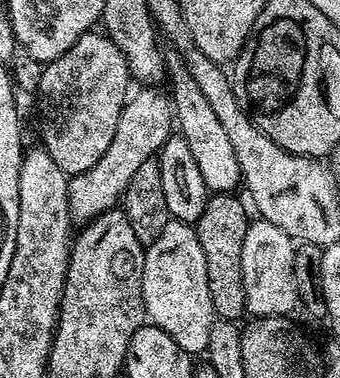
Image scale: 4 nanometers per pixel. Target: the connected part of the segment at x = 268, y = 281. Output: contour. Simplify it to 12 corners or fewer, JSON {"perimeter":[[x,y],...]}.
{"perimeter":[[257,218],[243,238],[250,317],[298,307],[295,241]]}

